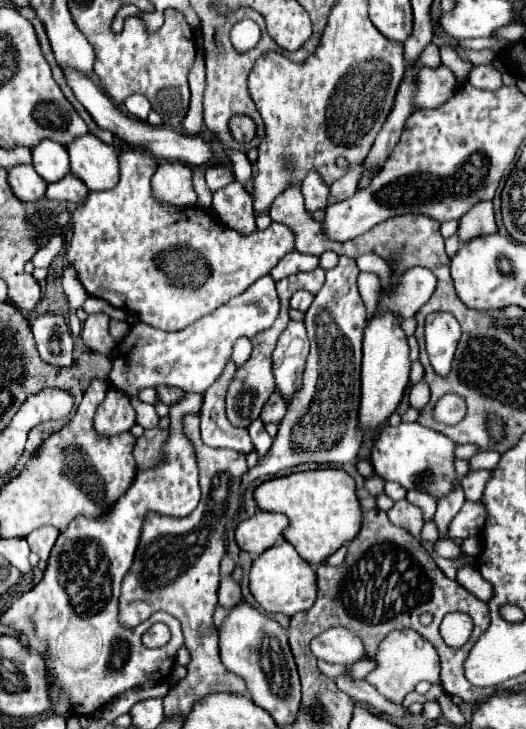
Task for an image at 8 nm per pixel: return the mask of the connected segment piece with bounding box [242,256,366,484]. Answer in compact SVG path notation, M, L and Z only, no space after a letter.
M340 256L338 266L326 272L326 282L316 294L304 320L310 338L310 356L302 390L298 390L294 402L290 402L272 448L254 468L248 468L242 476L242 484L250 484L256 478L276 474L282 468L302 462L346 464L356 460L362 444L362 432L358 430L358 404L362 332L366 320L366 308L356 286L358 274L360 270L356 262L346 256Z

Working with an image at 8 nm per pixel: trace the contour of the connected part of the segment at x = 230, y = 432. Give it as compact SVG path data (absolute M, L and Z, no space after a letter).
M228 360L218 382L214 382L204 392L204 402L200 408L200 424L204 430L204 444L216 446L216 448L232 448L248 454L254 446L250 442L250 436L246 434L246 428L234 428L228 422L226 410L224 410L224 398L226 398L226 390L234 374L234 368L236 368L234 362Z

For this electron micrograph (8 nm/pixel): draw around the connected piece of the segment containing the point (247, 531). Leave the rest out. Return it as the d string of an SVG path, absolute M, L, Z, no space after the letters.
M258 510L252 518L242 520L236 526L236 542L244 552L252 556L262 554L270 544L276 544L282 538L282 530L288 526L284 514L272 514Z

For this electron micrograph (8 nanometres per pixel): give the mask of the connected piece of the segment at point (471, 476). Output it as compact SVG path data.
M474 470L468 472L460 482L462 482L462 490L466 494L466 500L478 500L484 494L486 482L490 480L492 472L490 470Z

